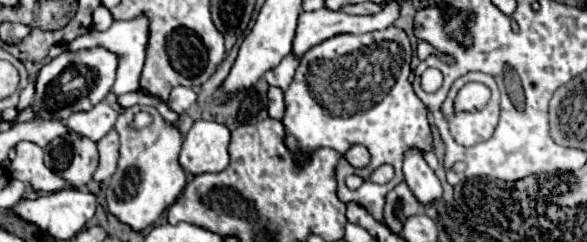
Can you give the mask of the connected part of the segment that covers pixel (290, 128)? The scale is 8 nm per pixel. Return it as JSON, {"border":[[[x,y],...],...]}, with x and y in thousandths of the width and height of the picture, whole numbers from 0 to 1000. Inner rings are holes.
{"border":[[[659,112],[652,128],[632,128],[632,136],[618,136],[618,145],[598,145],[598,136],[581,136],[578,153],[564,153],[564,169],[550,169],[550,186],[537,186],[537,202],[526,202],[516,236],[513,236],[513,269],[503,293],[503,318],[492,351],[492,368],[486,376],[486,483],[482,483],[482,517],[486,517],[486,550],[489,550],[489,599],[496,624],[509,624],[509,616],[543,616],[543,607],[564,607],[574,632],[581,632],[581,657],[574,674],[571,698],[571,731],[574,731],[574,806],[581,831],[595,839],[605,831],[612,847],[618,847],[642,913],[652,913],[652,855],[656,855],[656,806],[687,748],[687,632],[697,607],[714,607],[721,632],[727,632],[738,607],[734,583],[734,533],[731,533],[731,500],[727,500],[727,442],[721,434],[721,417],[707,393],[700,343],[697,343],[697,302],[700,302],[700,178],[697,153],[687,120],[680,112]],[[601,599],[618,599],[625,607],[625,624],[632,632],[632,682],[622,698],[605,698],[591,657],[588,632],[601,607]],[[652,674],[663,674],[673,690],[673,731],[666,740],[666,756],[656,764],[639,764],[629,748],[629,723]],[[591,723],[612,723],[622,740],[622,756],[598,789],[588,764],[588,731]]]}

